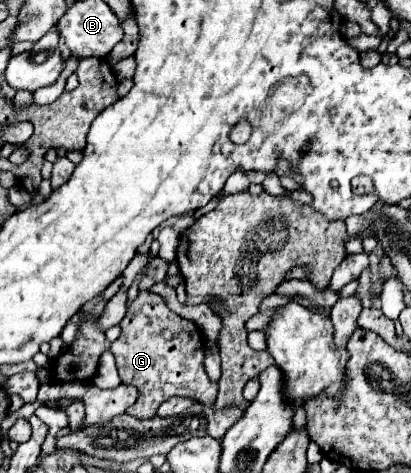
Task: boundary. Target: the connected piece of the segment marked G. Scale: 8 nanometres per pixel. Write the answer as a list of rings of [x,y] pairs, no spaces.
[[[140,290],[136,300],[128,306],[126,316],[120,322],[122,336],[110,344],[110,352],[116,358],[118,374],[124,384],[138,388],[140,396],[126,412],[136,418],[152,418],[158,406],[172,396],[188,396],[212,406],[218,396],[218,384],[210,382],[204,370],[204,336],[198,326],[176,312],[172,312],[162,296],[150,290]]]

